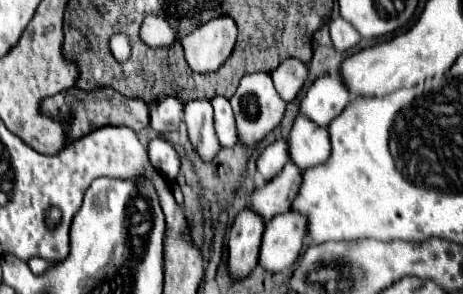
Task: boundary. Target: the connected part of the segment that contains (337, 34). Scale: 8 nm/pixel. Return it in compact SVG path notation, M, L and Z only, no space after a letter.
M336 17L330 21L330 37L338 51L350 49L360 41L360 33L356 33L356 29L342 17Z

